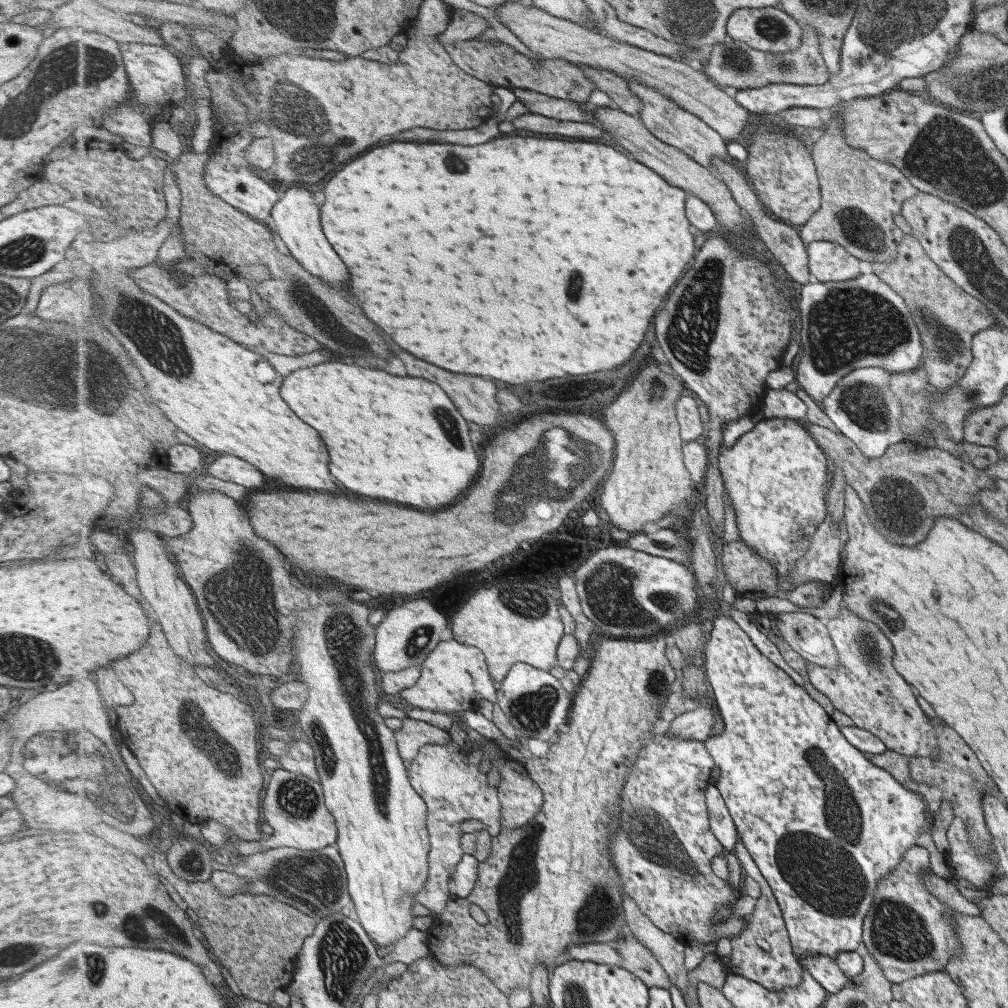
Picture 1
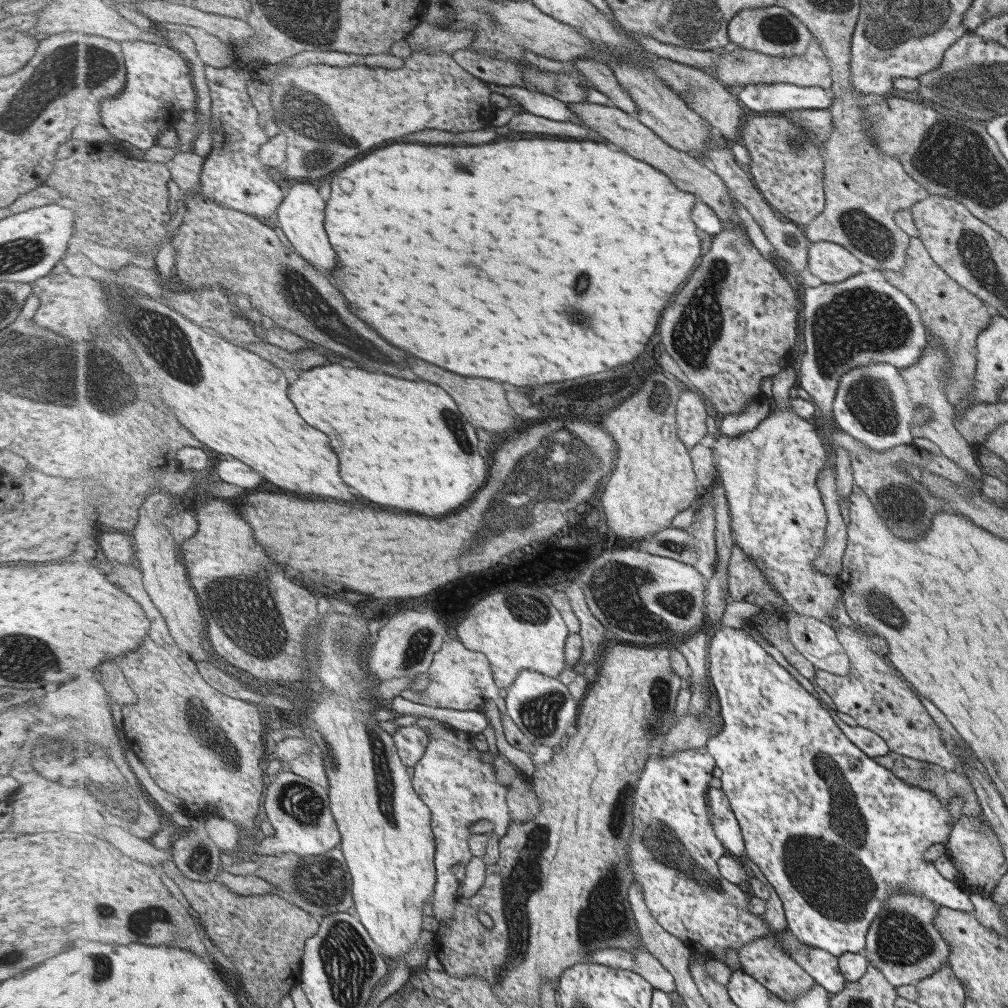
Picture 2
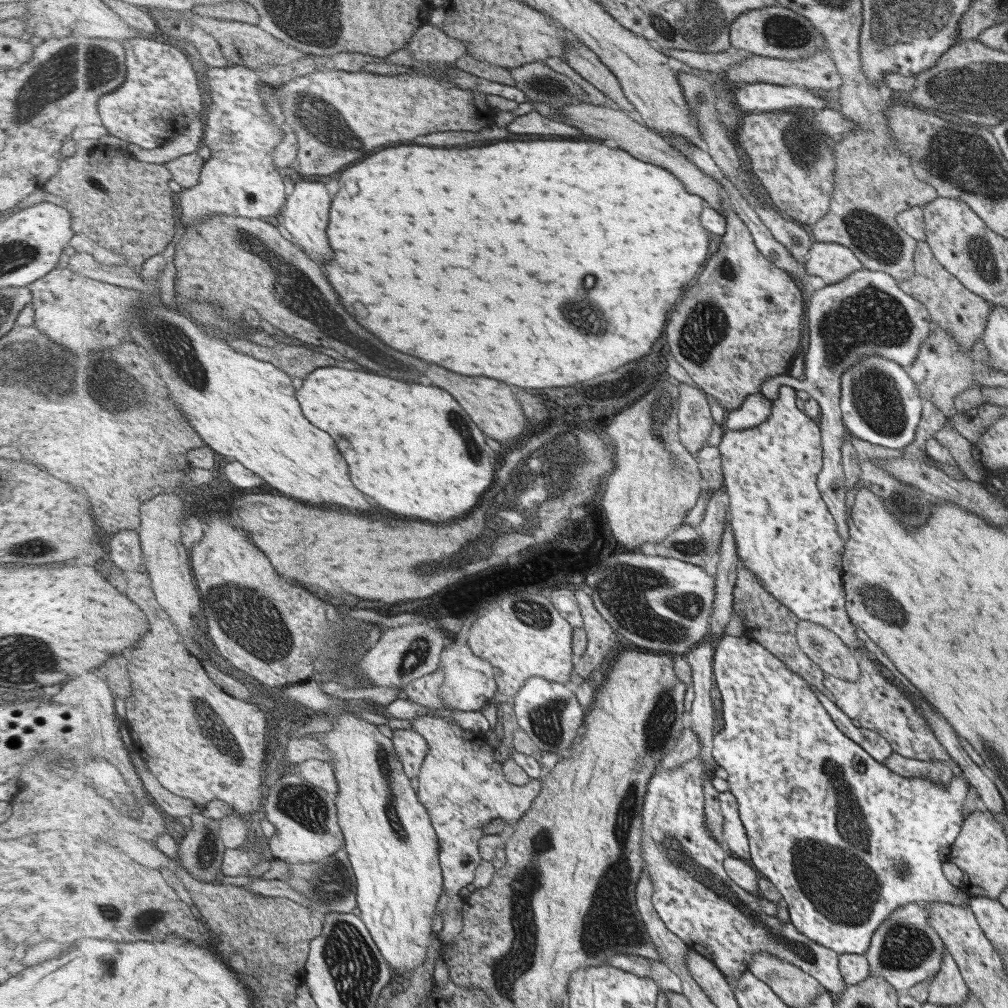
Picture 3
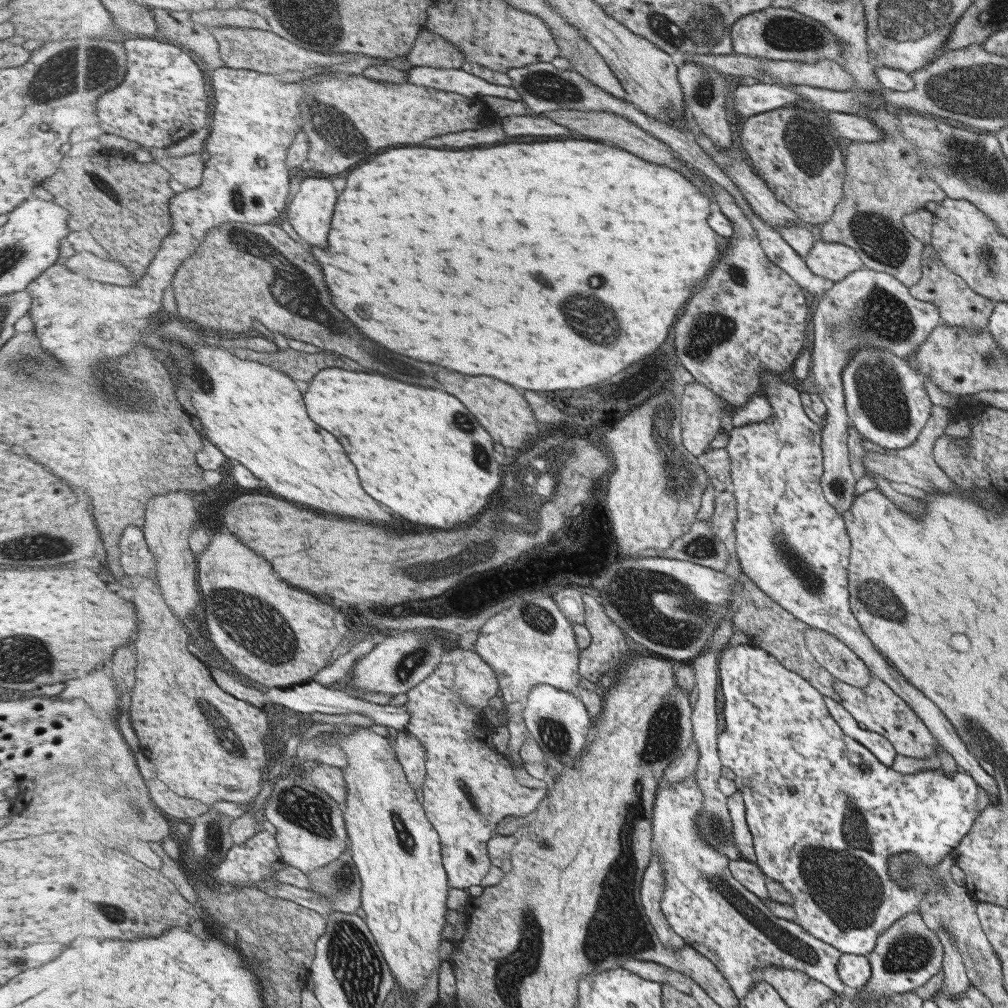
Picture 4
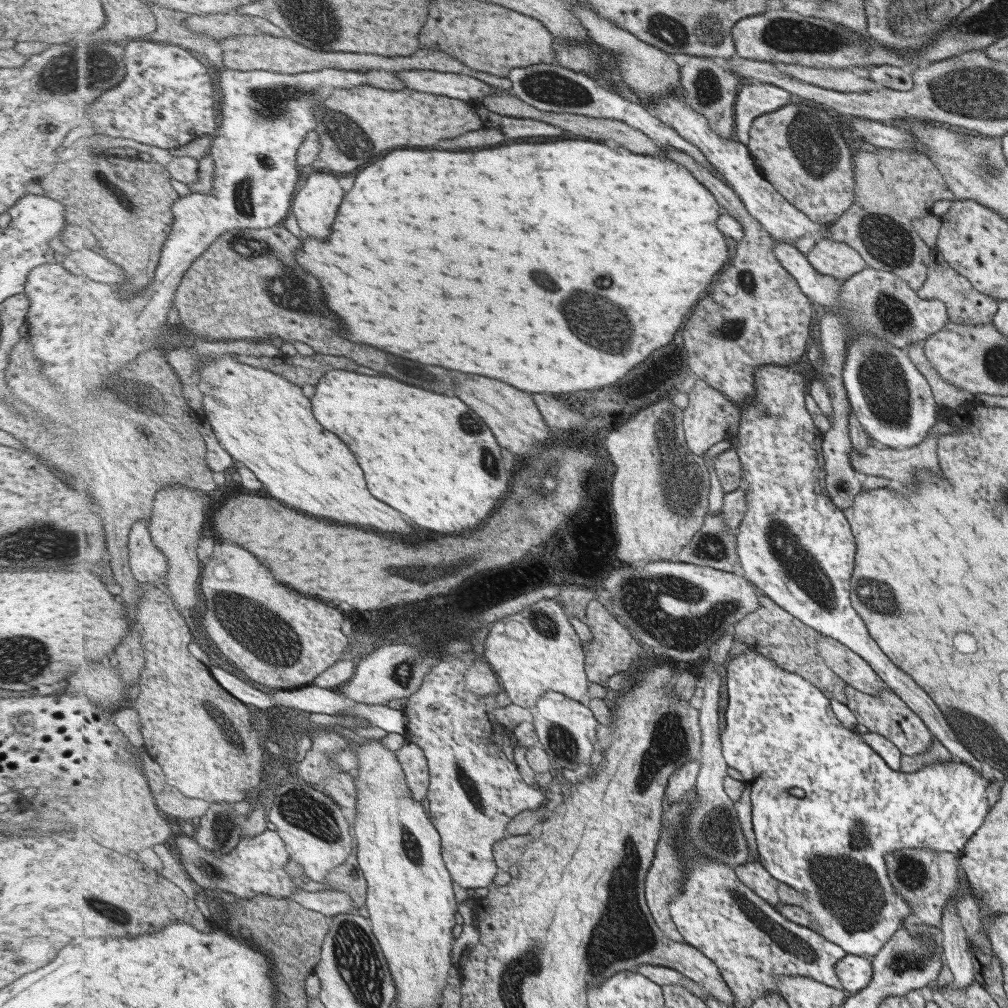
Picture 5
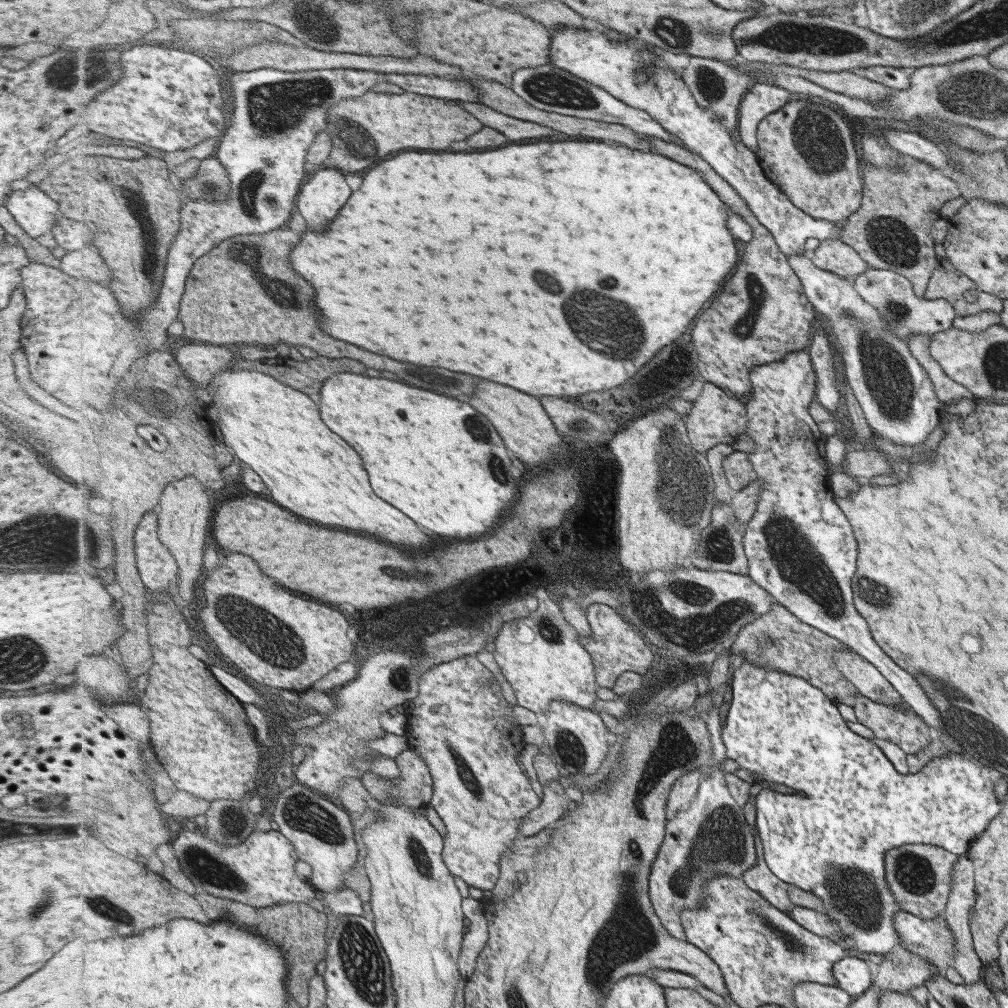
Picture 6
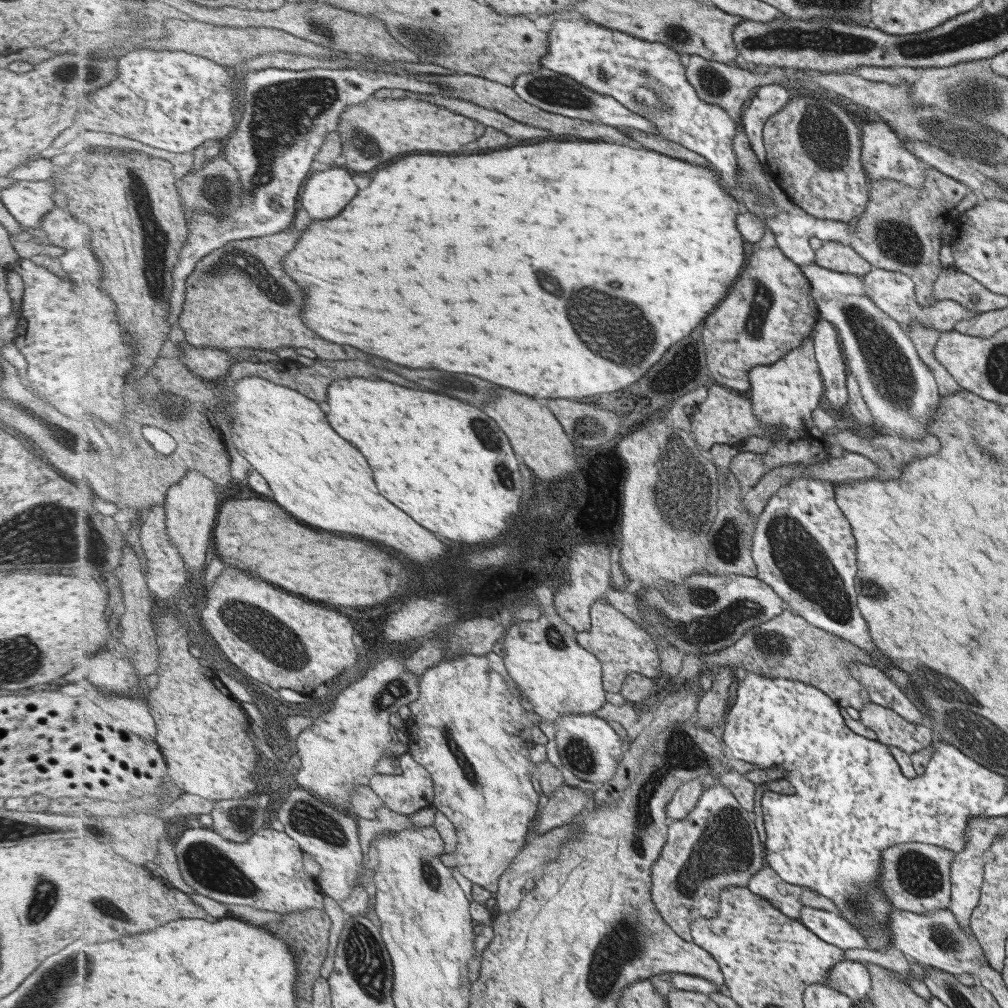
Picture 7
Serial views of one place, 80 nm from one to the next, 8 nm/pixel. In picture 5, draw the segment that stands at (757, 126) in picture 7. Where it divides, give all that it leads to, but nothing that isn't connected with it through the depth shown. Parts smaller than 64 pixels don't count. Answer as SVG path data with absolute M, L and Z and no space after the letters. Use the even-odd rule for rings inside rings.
M743 84L736 100L736 132L735 138L741 144L749 142L749 127L758 116L777 110L787 105L790 92L778 87L776 84Z

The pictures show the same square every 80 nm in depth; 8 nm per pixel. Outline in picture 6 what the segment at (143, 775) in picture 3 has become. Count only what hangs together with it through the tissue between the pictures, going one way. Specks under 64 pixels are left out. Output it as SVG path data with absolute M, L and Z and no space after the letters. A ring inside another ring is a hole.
M177 790L166 803L161 804L161 812L166 820L173 821L177 818L181 822L189 817L205 815L211 805L210 800Z

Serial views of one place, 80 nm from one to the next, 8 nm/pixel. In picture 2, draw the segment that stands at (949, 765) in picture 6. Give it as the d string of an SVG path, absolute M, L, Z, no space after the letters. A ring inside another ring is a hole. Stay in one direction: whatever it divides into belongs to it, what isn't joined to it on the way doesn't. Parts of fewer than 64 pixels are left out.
M722 625L710 641L709 672L720 703L720 714L724 721L722 731L708 741L707 749L715 757L716 766L722 770L721 789L730 798L733 810L741 825L744 840L745 855L762 872L768 884L776 892L784 910L787 928L801 943L807 943L813 948L820 948L839 957L844 952L858 953L865 946L865 937L869 924L886 903L888 896L894 892L912 892L931 902L935 902L944 911L948 909L972 912L972 901L966 890L956 883L945 880L940 875L932 861L926 861L924 854L929 848L941 842L947 842L953 831L949 806L942 803L927 789L915 788L899 780L890 769L868 757L855 747L842 733L813 695L807 693L795 678L781 668L777 662L759 644L756 644L743 629Z

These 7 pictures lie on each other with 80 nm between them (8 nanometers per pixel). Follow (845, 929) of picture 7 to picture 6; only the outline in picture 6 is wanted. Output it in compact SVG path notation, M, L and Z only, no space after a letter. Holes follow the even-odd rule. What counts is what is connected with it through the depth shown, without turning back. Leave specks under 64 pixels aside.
M791 906L786 913L809 932L816 933L817 936L825 937L845 948L845 944L842 944L844 932L835 920L829 920L822 912L801 906Z

